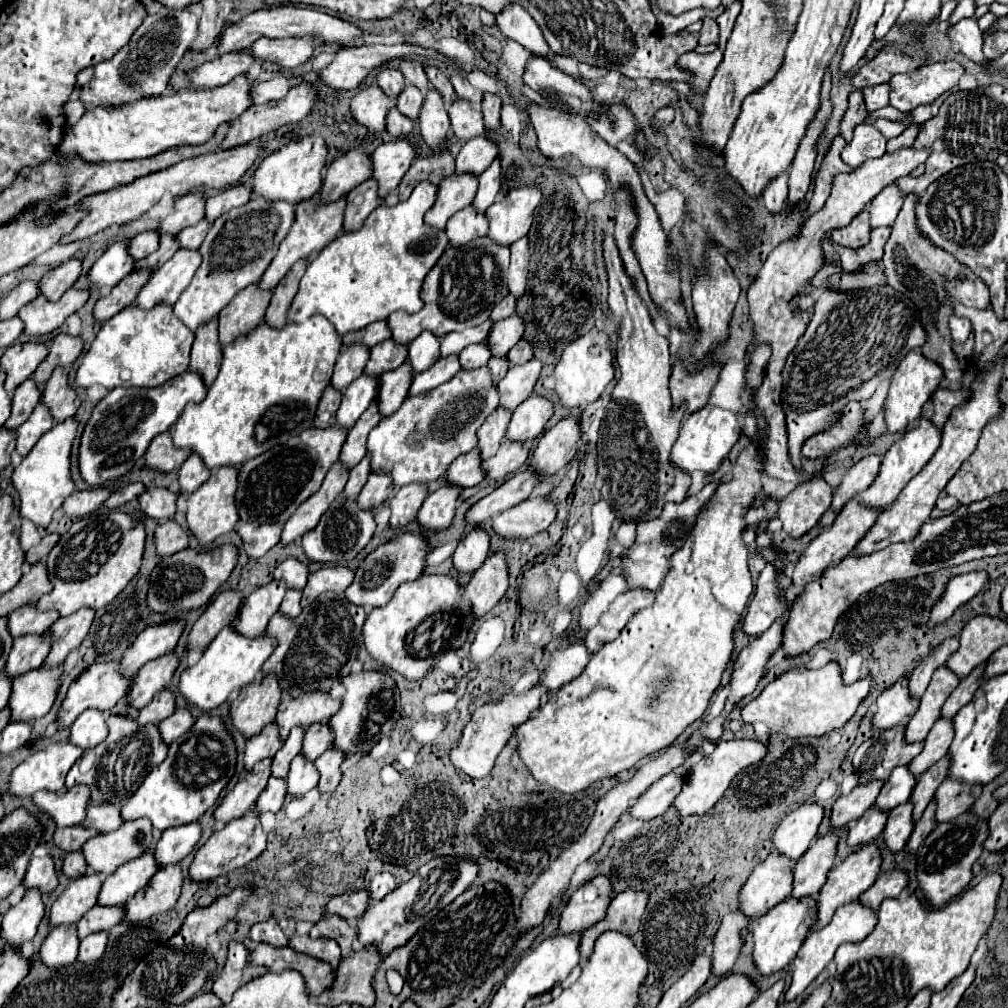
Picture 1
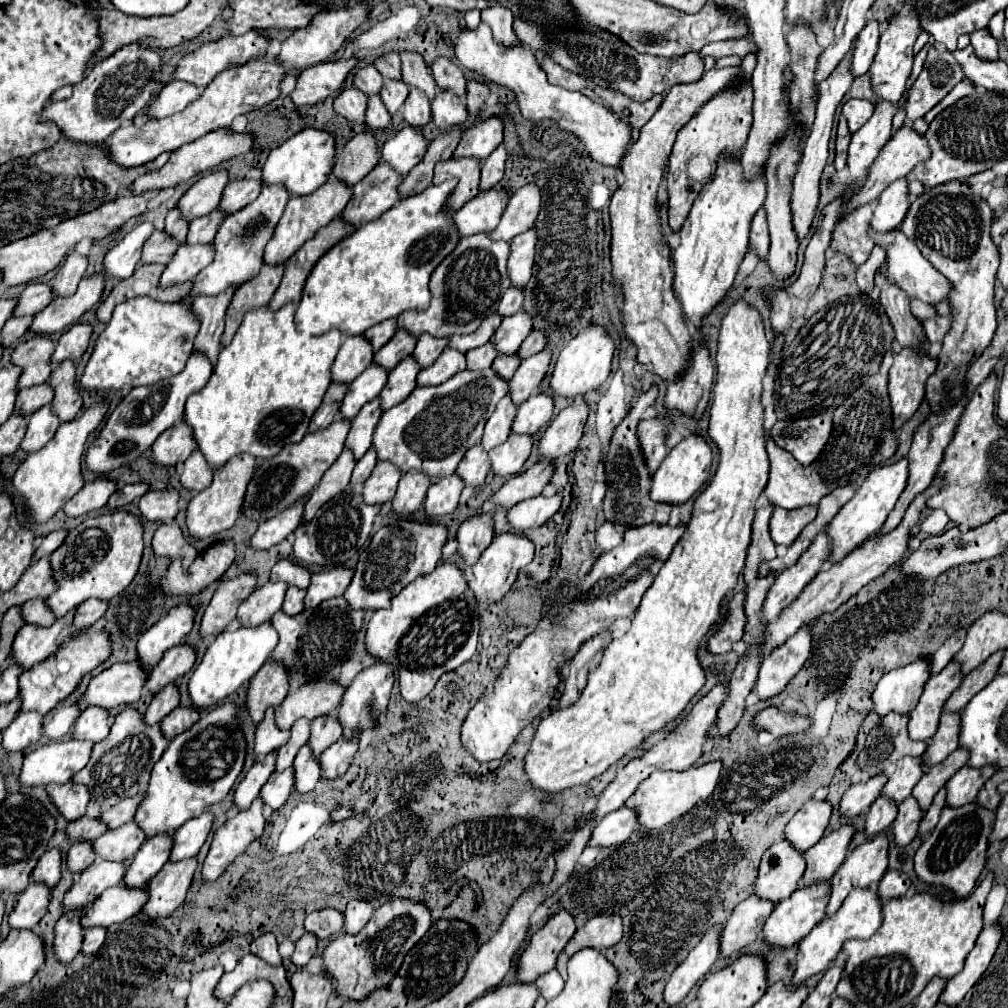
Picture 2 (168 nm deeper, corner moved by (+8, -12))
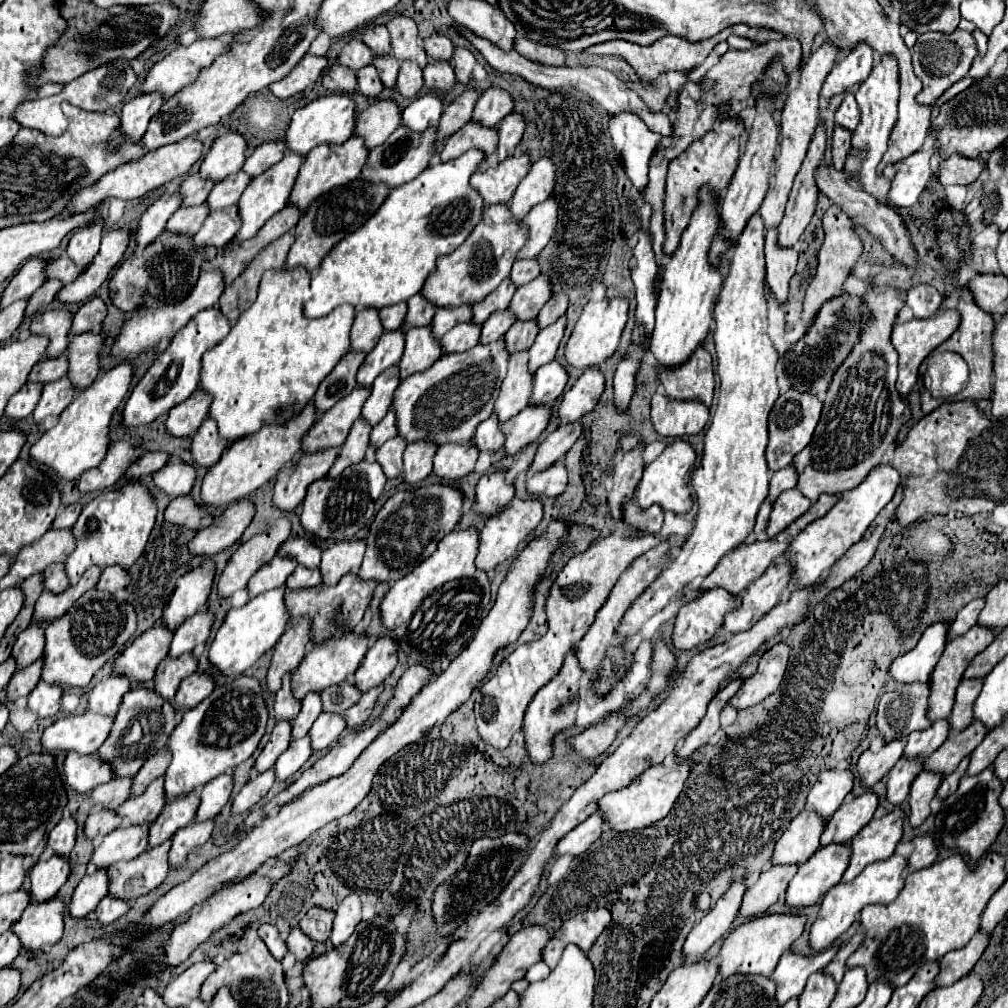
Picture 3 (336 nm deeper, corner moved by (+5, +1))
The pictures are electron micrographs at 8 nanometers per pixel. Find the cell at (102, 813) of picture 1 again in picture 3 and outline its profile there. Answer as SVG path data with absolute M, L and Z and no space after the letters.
M165 749L163 753L151 755L151 757L149 757L149 759L143 763L141 771L135 775L131 797L141 795L141 793L145 791L145 787L147 787L147 785L149 785L153 779L157 779L157 777L165 775L167 767L169 767L169 749Z

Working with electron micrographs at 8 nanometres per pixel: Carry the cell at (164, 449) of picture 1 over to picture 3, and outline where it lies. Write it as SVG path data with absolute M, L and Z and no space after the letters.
M201 387L183 403L173 407L167 415L165 427L175 437L187 437L199 429L199 425L209 415L209 395Z

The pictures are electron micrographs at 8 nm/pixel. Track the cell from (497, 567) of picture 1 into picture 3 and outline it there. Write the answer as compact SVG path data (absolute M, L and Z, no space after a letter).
M513 497L501 511L499 515L493 515L483 531L481 531L481 545L479 545L479 553L477 553L477 559L475 559L475 565L483 571L493 571L497 567L497 563L503 563L505 559L511 559L515 557L517 553L517 547L519 543L539 525L543 517L543 505L541 505L541 499L519 499L519 497Z

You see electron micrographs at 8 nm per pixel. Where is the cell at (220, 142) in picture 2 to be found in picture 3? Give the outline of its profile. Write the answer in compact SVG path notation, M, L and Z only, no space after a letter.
M187 137L179 143L173 145L165 145L157 151L145 151L145 155L141 159L135 159L133 163L123 163L121 167L109 171L107 175L103 175L97 183L93 183L93 187L85 187L85 191L77 191L77 195L73 195L73 201L69 201L69 207L61 213L61 215L77 215L77 213L85 213L89 209L93 209L95 205L99 205L105 199L137 199L143 197L147 191L153 191L157 187L161 187L163 183L185 175L191 165L201 157L201 149L203 145L195 139L195 137Z

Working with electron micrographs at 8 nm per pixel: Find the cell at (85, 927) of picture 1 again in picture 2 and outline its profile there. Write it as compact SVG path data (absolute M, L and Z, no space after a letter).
M120 886L108 888L98 900L94 900L94 904L82 910L80 924L84 930L94 926L108 928L112 924L122 924L126 918L138 914L140 908L146 904L146 900L148 900L146 886L136 890L128 890Z

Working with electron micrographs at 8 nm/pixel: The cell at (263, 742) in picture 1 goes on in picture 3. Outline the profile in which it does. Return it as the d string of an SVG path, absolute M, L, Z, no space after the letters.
M291 673L283 677L283 687L275 695L275 717L281 719L295 719L301 709L301 701L293 699L291 695Z

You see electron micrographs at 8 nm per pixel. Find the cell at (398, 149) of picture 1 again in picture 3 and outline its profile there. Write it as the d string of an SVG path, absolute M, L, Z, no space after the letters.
M435 91L421 93L415 101L411 101L403 109L403 125L411 131L425 131L427 127L433 127L439 123L439 117L443 113L443 101Z

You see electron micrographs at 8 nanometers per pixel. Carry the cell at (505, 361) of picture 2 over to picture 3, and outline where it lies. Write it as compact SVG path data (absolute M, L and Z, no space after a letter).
M515 321L511 325L511 329L505 333L505 343L507 343L509 353L529 349L533 345L537 333L539 333L537 321Z

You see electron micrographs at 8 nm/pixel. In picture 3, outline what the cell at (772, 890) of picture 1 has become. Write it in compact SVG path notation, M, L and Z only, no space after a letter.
M807 807L805 811L801 811L777 841L773 863L805 863L819 849L819 837L825 831L825 825L827 821L821 819L813 809Z

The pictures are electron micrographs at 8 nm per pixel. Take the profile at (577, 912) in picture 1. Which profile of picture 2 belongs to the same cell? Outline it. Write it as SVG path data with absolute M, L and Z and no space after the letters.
M556 912L548 918L546 926L530 936L524 954L518 960L518 982L536 980L538 976L550 972L556 964L558 954L574 936L576 924L570 912Z

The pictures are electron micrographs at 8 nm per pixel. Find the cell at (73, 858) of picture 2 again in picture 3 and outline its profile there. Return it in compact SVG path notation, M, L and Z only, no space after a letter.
M95 809L87 821L85 821L85 835L89 839L97 839L103 837L107 833L111 833L113 829L117 829L123 823L121 817L115 815L115 811L109 809Z

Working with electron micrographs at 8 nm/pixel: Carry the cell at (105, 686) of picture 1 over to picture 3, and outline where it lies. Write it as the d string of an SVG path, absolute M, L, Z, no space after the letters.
M163 625L151 627L145 635L139 635L117 659L113 673L127 675L131 681L149 681L155 675L157 665L167 657L173 631Z

